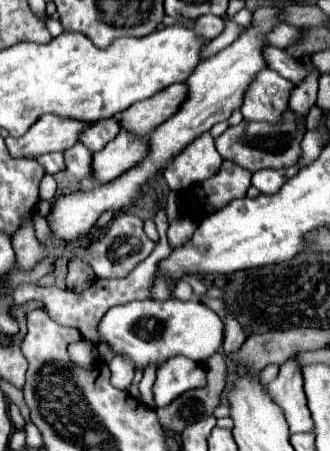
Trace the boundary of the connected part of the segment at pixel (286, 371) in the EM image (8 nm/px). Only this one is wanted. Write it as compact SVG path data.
M296 356L286 360L280 366L278 378L268 384L268 390L272 392L272 398L282 406L282 410L286 414L290 434L310 432L312 426L314 426L310 410L306 406L306 396L304 396L304 390L302 390L300 364L296 364L294 358Z

